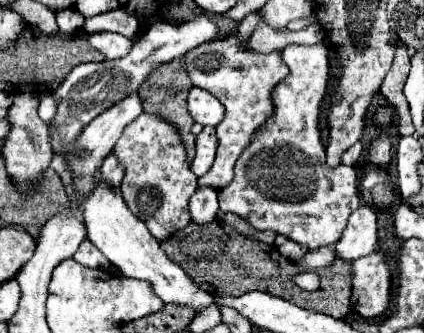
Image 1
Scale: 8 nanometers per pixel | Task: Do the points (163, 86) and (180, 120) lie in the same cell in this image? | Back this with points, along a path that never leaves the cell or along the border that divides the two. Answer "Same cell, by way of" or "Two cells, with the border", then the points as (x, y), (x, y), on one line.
Same cell, by way of (171, 103)

